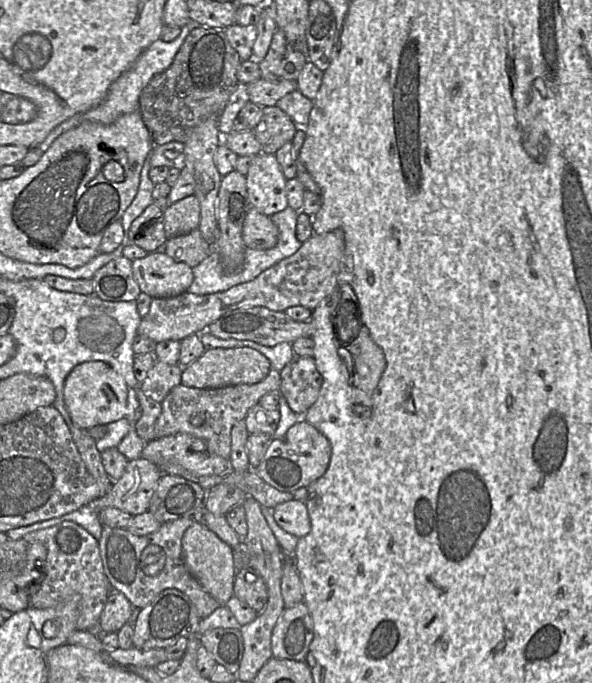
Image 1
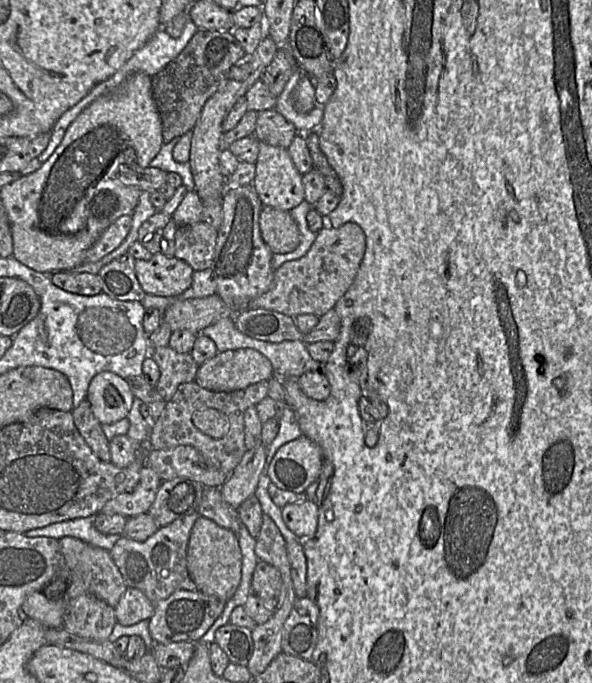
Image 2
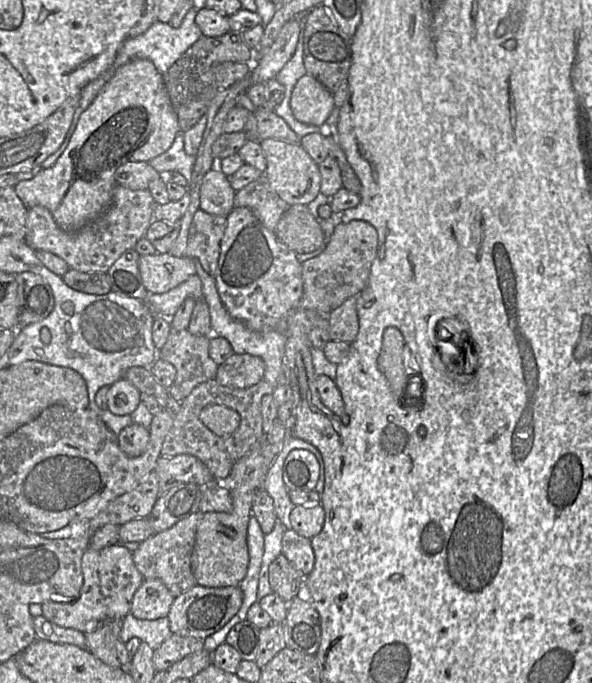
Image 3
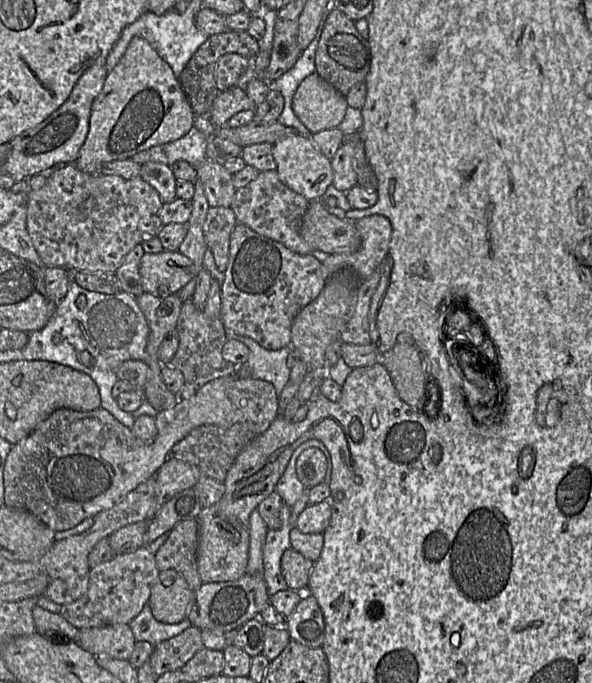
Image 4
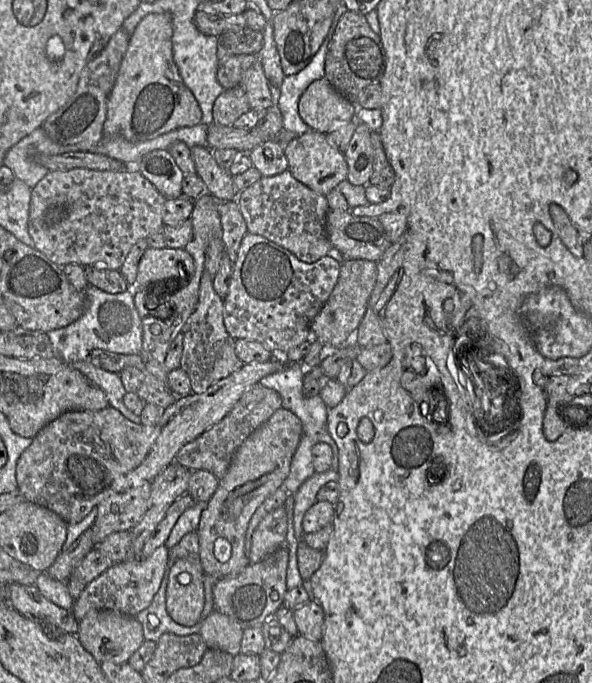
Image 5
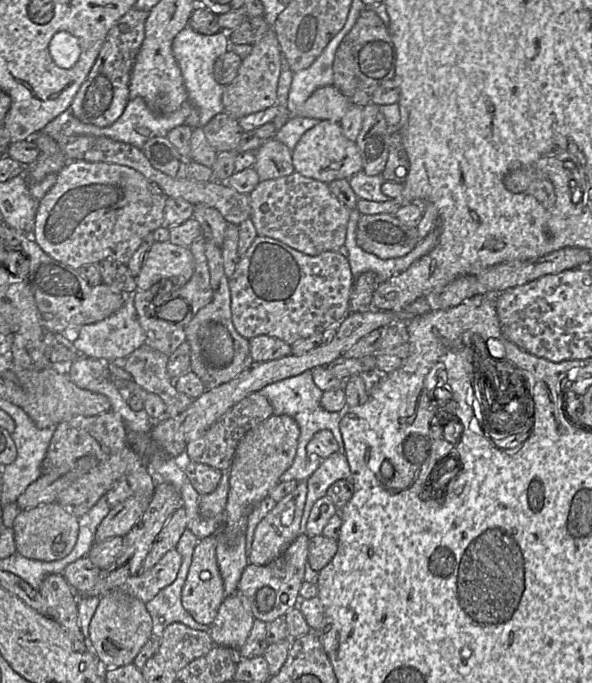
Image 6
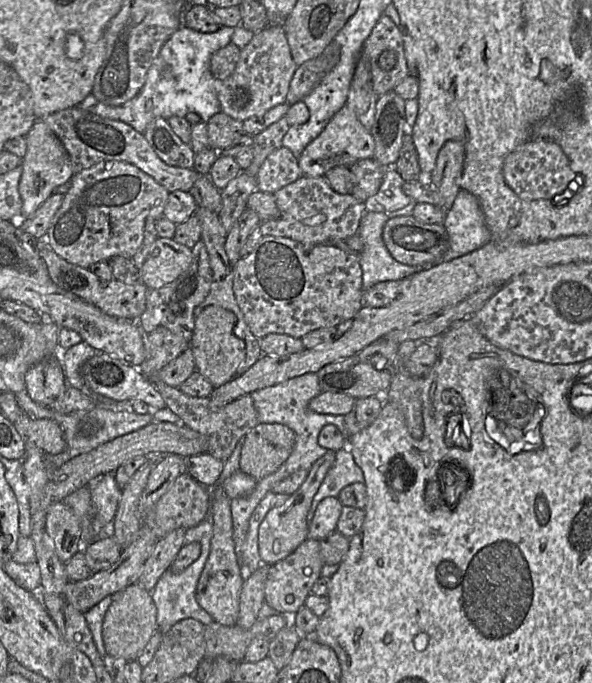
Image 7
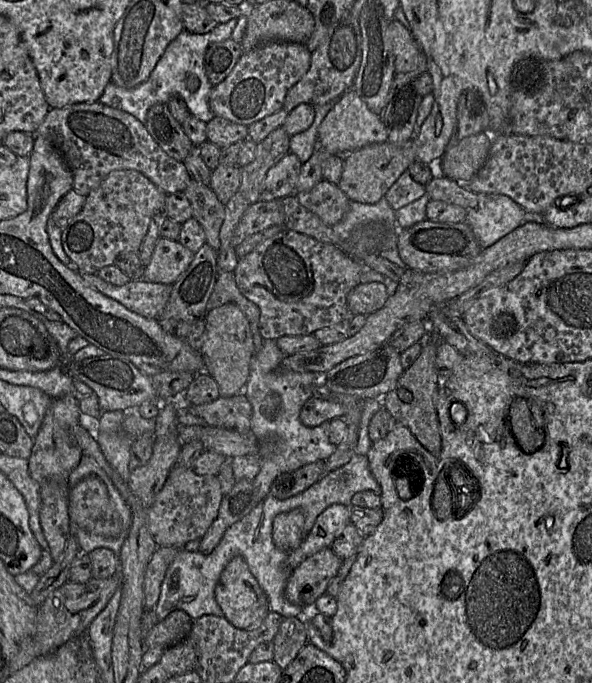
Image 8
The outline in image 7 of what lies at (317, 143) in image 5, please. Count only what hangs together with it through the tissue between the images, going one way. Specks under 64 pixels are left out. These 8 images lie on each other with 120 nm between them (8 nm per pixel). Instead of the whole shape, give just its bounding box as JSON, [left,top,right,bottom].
[298,106,375,178]

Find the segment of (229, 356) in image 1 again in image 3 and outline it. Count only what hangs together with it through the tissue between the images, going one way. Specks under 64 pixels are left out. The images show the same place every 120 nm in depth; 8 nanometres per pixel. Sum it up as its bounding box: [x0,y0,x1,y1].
[214,354,265,389]

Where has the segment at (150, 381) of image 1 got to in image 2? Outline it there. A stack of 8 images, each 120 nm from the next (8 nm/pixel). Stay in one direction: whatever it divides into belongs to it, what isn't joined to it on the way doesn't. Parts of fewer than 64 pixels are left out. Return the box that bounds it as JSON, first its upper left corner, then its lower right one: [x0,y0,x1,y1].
[150,346,199,402]

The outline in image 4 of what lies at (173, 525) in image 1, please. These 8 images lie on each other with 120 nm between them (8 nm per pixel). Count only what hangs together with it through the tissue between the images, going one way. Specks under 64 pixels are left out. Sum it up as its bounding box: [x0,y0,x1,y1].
[155,519,202,592]

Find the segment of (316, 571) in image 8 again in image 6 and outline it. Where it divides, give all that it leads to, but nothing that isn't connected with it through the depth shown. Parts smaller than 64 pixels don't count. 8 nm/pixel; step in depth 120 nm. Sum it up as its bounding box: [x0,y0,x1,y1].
[236,534,309,623]

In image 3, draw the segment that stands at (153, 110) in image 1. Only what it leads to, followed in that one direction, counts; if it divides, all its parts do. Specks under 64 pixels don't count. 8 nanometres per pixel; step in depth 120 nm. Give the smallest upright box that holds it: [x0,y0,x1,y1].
[163,31,255,132]

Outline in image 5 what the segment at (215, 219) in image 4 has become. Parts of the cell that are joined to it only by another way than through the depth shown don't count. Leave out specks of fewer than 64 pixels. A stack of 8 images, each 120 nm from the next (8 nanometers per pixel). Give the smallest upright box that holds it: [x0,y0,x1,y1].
[218,200,248,266]

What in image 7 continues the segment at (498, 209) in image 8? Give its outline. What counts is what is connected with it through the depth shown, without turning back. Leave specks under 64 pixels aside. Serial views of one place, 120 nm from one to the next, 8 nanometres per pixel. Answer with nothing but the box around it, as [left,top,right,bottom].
[438,190,493,262]

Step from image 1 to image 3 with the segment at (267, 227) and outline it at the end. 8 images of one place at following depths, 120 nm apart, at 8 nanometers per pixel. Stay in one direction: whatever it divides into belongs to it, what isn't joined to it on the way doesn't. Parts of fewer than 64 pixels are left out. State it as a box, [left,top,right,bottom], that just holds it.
[274,204,327,253]

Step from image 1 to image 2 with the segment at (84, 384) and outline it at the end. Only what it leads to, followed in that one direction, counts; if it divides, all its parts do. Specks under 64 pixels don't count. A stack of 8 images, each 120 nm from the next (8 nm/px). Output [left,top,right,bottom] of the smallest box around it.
[86,371,134,425]

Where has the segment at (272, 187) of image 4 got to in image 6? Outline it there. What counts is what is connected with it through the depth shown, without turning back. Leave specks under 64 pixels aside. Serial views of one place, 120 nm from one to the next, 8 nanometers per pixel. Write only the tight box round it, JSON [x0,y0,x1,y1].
[249,171,352,256]

